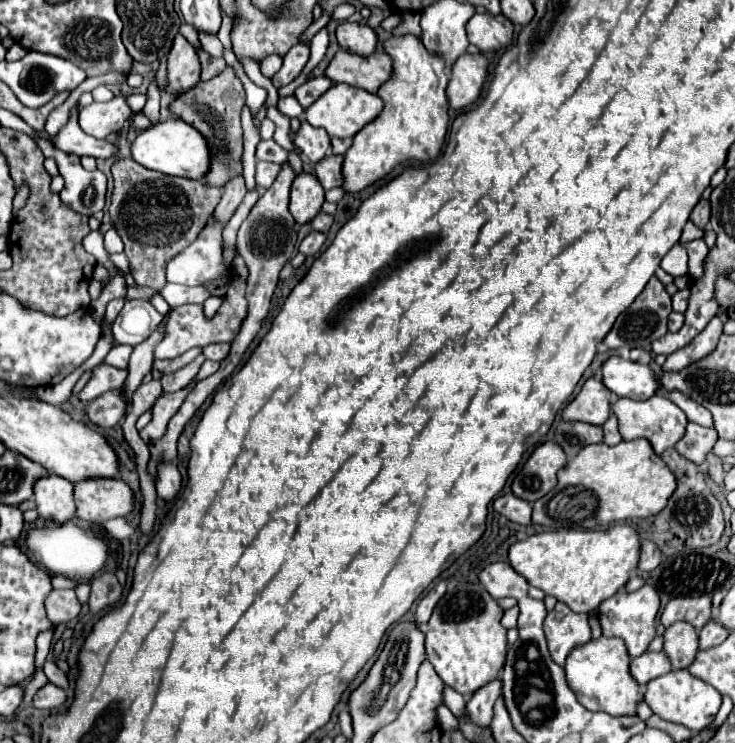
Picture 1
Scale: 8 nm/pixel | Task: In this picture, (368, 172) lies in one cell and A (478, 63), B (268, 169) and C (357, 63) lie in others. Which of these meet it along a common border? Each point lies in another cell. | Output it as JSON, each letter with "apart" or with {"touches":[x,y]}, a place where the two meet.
{"A":{"touches":[446,92]},"B":"apart","C":{"touches":[392,70]}}

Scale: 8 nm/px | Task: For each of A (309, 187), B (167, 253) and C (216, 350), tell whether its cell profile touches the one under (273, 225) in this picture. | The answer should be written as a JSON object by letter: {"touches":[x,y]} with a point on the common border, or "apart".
{"A":{"touches":[288,202]},"B":"apart","C":{"touches":[228,352]}}

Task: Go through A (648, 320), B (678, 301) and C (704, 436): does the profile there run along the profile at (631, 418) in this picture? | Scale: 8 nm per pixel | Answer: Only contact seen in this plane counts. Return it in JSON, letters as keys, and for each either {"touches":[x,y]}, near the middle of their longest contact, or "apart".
{"A":"apart","B":"apart","C":{"touches":[682,436]}}

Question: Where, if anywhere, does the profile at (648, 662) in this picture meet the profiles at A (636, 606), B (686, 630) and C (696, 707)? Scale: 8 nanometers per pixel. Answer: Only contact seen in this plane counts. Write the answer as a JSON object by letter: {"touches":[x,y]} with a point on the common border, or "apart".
{"A":{"touches":[639,655]},"B":{"touches":[668,659]},"C":{"touches":[657,676]}}

